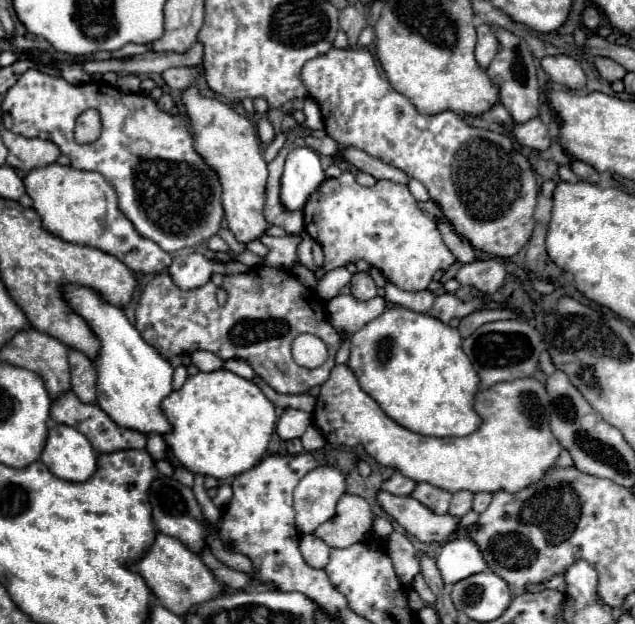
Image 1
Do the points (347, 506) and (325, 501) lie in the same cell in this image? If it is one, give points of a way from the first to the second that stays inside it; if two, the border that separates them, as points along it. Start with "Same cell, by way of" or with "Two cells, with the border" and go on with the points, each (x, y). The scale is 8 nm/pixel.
Two cells, with the border (313, 534), (313, 532), (321, 524), (324, 524), (326, 521), (328, 521), (328, 519), (334, 517), (338, 501), (347, 492)

